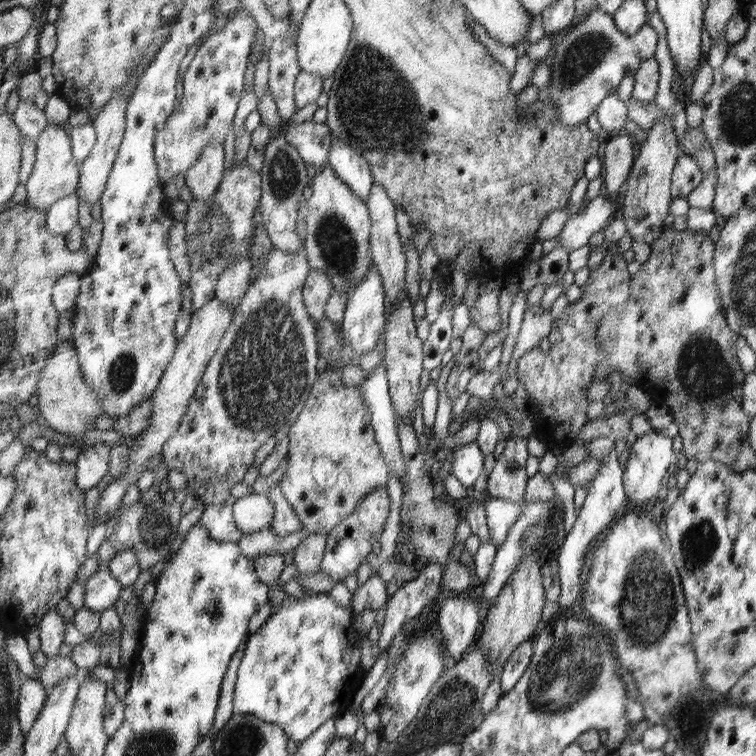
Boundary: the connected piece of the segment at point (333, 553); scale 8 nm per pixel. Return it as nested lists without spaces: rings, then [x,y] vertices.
[[[387,486],[374,489],[374,492],[360,501],[360,504],[348,518],[345,518],[336,528],[330,530],[321,564],[324,574],[330,575],[330,578],[337,582],[343,581],[356,573],[360,564],[364,562],[364,558],[367,558],[374,545],[378,544],[380,533],[382,533],[390,512],[390,500],[388,500],[386,489]]]

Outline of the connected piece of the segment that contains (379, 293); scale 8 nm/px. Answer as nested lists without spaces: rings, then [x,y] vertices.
[[[372,265],[370,272],[366,273],[365,280],[354,287],[352,295],[348,298],[341,325],[343,340],[350,344],[356,353],[367,353],[380,340],[380,336],[384,332],[384,302],[386,302],[384,279],[381,277],[378,267]]]

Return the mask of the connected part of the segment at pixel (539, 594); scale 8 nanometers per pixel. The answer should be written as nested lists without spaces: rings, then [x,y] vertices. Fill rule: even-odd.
[[[534,553],[534,556],[522,561],[517,572],[514,572],[513,578],[501,590],[484,615],[482,632],[477,638],[477,644],[481,646],[491,666],[497,670],[497,674],[501,673],[512,652],[534,634],[536,624],[540,622],[540,612],[546,602],[544,596],[546,590],[542,586],[542,572],[540,572],[541,560],[542,554]]]

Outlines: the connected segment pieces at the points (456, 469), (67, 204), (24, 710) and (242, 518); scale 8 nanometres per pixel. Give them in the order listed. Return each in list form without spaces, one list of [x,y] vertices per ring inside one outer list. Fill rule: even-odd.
[[[472,441],[460,448],[454,448],[452,451],[442,454],[443,460],[452,458],[451,474],[461,482],[466,490],[471,494],[474,488],[474,482],[483,471],[485,454]]]
[[[68,194],[45,212],[48,230],[54,235],[68,235],[79,222],[78,198],[76,194]]]
[[[24,678],[17,699],[17,718],[24,736],[30,731],[42,711],[47,694],[48,689],[39,681]]]
[[[252,492],[234,503],[233,516],[243,534],[258,532],[272,525],[274,506],[267,495]]]

